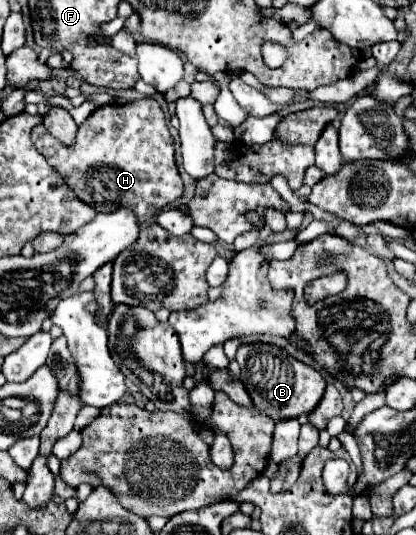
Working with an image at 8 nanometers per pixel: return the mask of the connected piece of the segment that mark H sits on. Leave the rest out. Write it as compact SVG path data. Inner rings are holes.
M143 97L127 105L109 103L99 109L95 109L77 131L77 141L73 145L61 145L57 137L53 137L43 123L35 125L31 131L31 139L39 153L47 159L47 163L57 169L65 183L77 193L77 197L101 213L113 213L113 209L121 209L125 205L127 209L133 209L139 225L151 223L163 207L177 201L183 195L183 181L175 165L175 147L173 137L169 133L165 113L161 111L159 103L153 97Z

